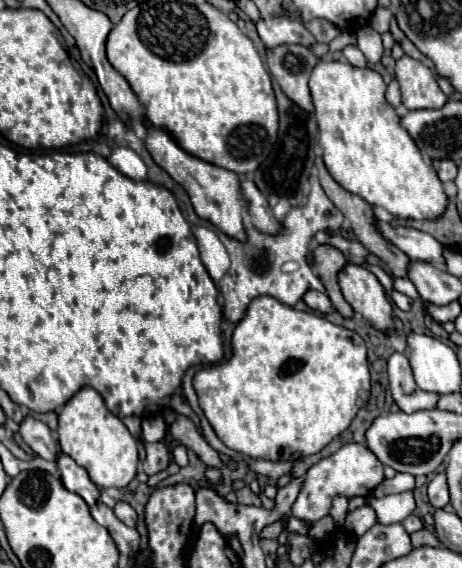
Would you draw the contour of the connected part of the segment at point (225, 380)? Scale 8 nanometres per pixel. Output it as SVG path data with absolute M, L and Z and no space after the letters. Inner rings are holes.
M259 296L257 300L253 300L247 308L247 314L245 318L237 324L235 332L233 332L233 358L227 360L227 362L221 362L221 364L215 364L211 368L205 368L205 370L199 370L193 378L193 388L199 396L199 406L205 414L205 418L209 420L209 424L213 426L215 434L223 440L225 446L229 446L231 450L237 450L249 458L255 458L255 460L273 460L273 462L279 462L279 460L299 460L303 456L311 456L311 454L317 454L321 452L333 438L337 438L341 432L345 432L349 428L349 424L353 422L353 418L357 416L357 412L367 404L369 400L369 364L367 364L367 346L363 342L363 338L353 332L353 330L347 330L343 326L337 326L333 322L329 322L327 318L319 316L319 314L311 314L311 312L301 312L301 310L295 310L291 306L285 306L281 304L279 300L273 300L271 296Z

